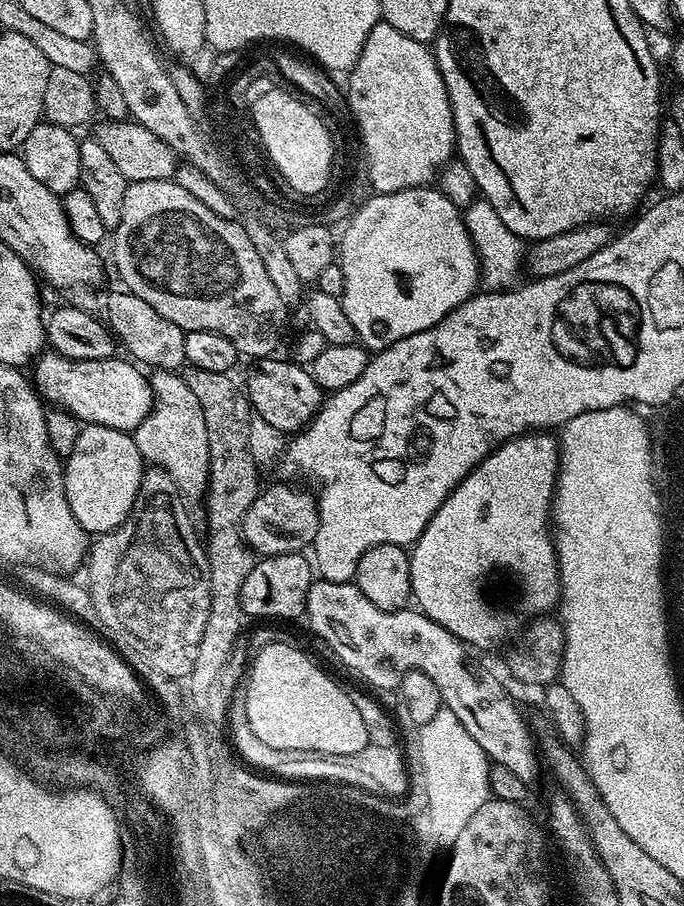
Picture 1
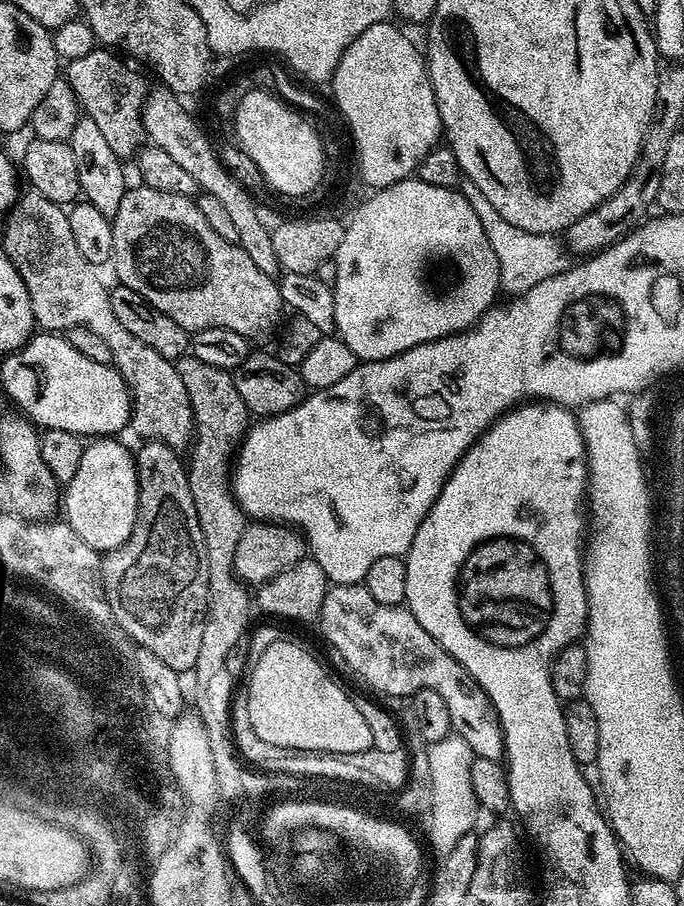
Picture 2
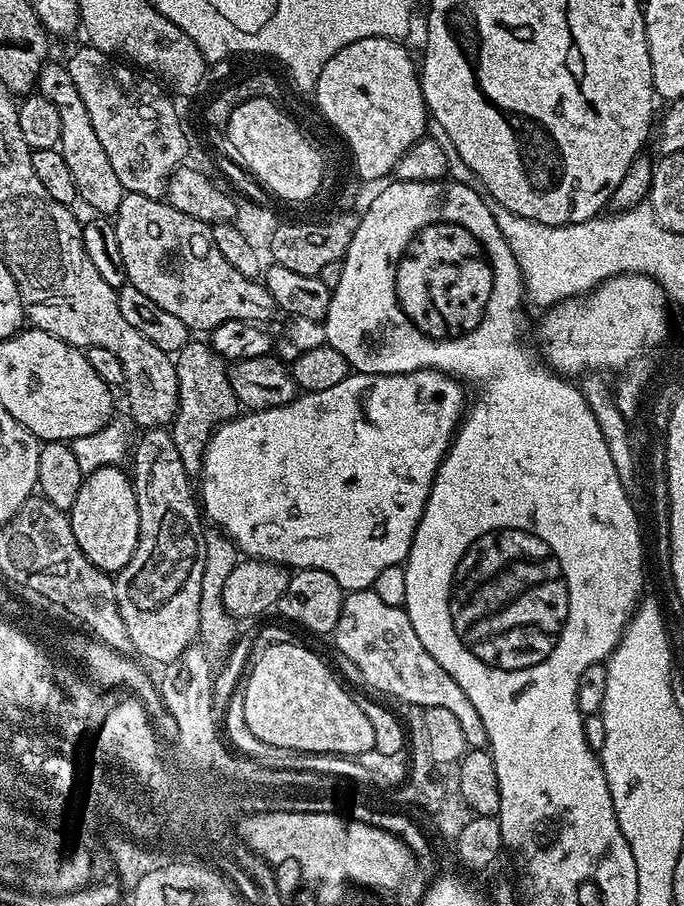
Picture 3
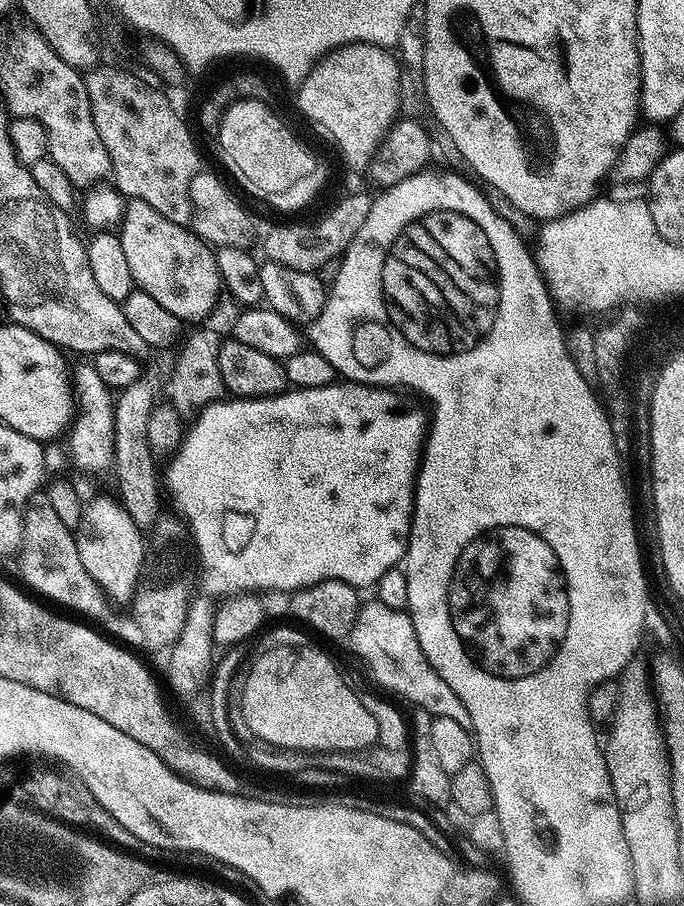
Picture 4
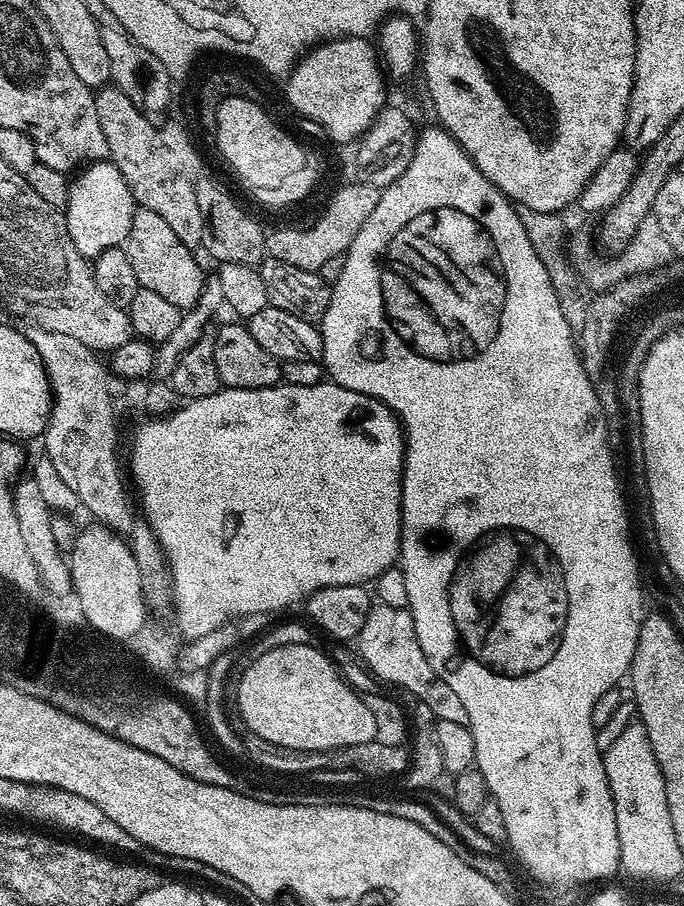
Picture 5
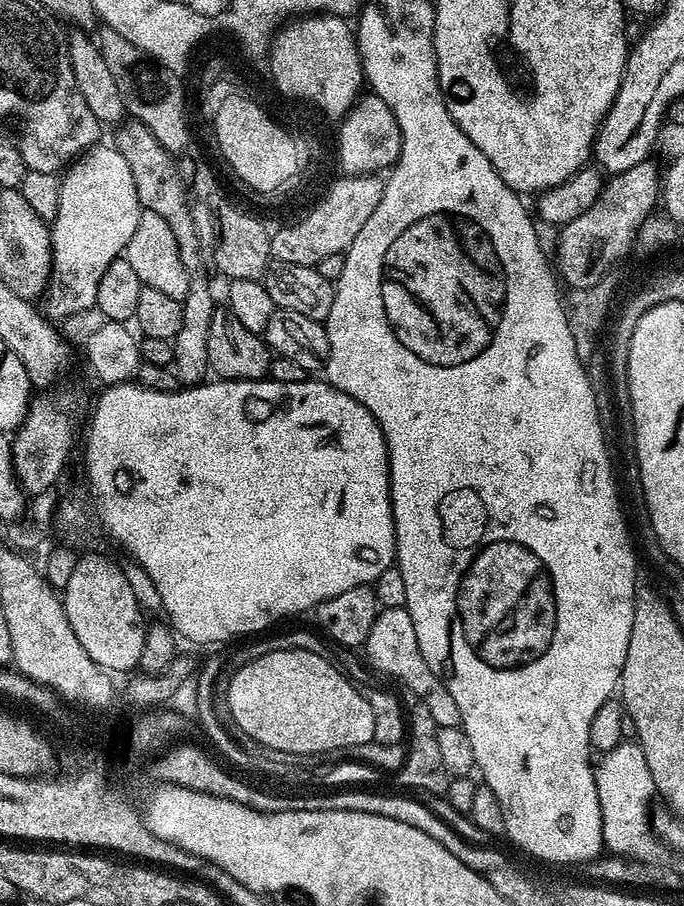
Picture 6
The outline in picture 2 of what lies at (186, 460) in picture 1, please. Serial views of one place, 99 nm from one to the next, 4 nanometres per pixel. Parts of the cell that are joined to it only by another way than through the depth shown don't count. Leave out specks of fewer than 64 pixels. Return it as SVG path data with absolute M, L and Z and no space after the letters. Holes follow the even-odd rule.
M31 190L25 192L25 196L23 193L7 213L8 225L4 228L2 246L10 262L14 262L22 282L26 282L26 294L30 294L33 321L41 329L53 334L67 333L70 328L94 330L94 334L98 334L98 338L106 342L112 355L112 364L120 371L131 391L131 431L136 431L141 441L161 440L163 444L169 444L174 449L185 449L193 439L195 424L192 403L175 363L162 358L158 350L150 350L150 346L146 346L142 338L134 338L134 334L130 334L130 330L126 330L126 326L122 326L122 322L114 318L114 306L110 306L108 297L109 289L104 288L103 282L100 281L100 276L96 273L99 271L93 264L86 262L86 258L82 258L82 254L78 251L74 234L70 231L67 211L61 205L50 202L50 198L42 198L42 194Z

